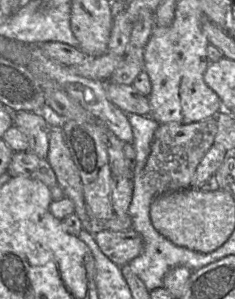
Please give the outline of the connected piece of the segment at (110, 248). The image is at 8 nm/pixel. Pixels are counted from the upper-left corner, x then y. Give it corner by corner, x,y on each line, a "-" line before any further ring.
133,229
100,231
94,235
94,239
101,251
120,267
139,256
144,247
142,236

